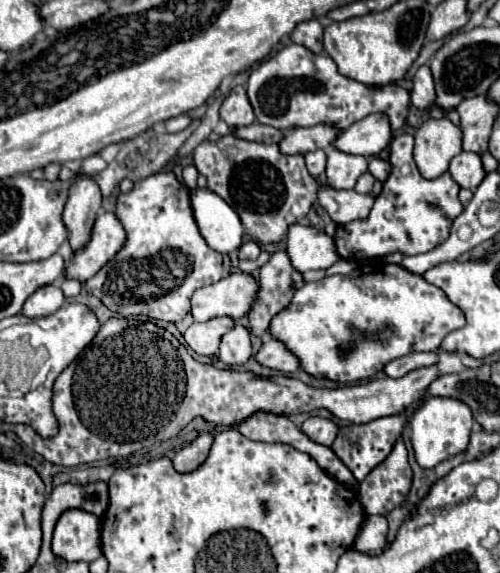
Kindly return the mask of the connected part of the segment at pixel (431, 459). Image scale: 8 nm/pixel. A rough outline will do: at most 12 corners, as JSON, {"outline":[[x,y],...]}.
{"outline":[[427,398],[411,418],[421,468],[465,452],[473,416],[453,398]]}

